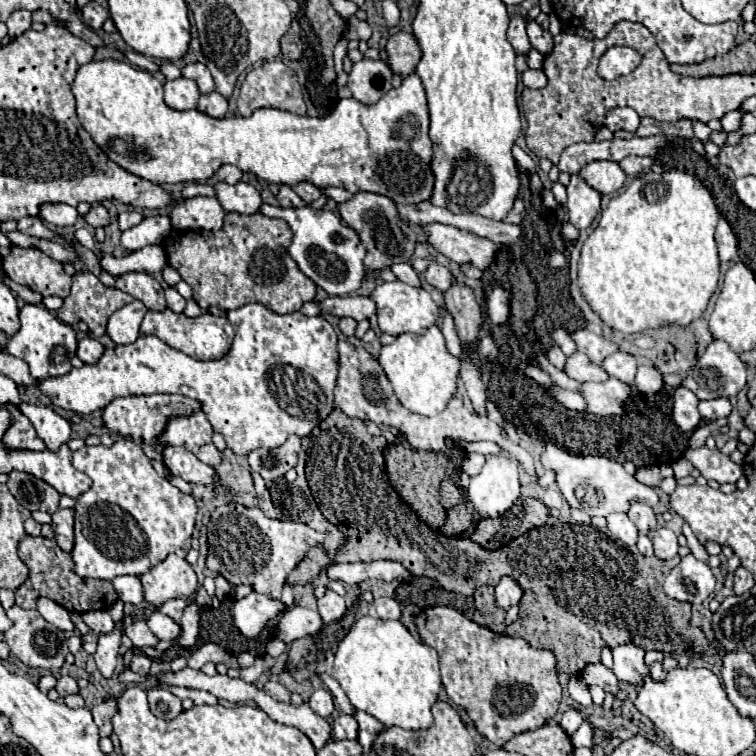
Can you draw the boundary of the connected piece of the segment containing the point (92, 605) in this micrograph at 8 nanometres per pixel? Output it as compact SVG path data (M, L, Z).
M26 536L18 544L18 556L28 566L28 580L22 588L16 590L16 604L22 608L36 608L38 596L48 596L60 606L68 608L70 612L88 612L88 610L108 610L114 602L114 586L108 580L94 580L94 578L80 578L72 572L72 558L64 550L58 548L54 540L48 538L34 538Z

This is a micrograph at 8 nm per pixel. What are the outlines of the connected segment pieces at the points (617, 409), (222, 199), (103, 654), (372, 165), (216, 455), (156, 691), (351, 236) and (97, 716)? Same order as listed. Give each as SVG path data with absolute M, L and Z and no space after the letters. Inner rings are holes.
M616 378L606 382L584 382L580 394L586 400L586 412L596 416L616 416L622 414L624 402L632 396L632 388Z
M216 182L214 190L216 190L216 198L218 198L220 206L226 212L254 214L262 206L260 192L254 186L246 184L246 182L238 182L234 186L230 186L226 182Z
M116 622L116 628L112 632L100 634L100 638L98 638L98 650L94 654L94 660L98 664L98 670L106 678L114 676L118 648L120 648L120 638L122 638L122 622Z
M100 60L84 64L72 84L76 96L78 118L92 134L92 140L124 170L146 178L154 184L202 182L208 180L220 166L234 164L242 172L252 172L258 178L274 184L294 186L298 182L312 182L318 188L344 188L352 194L374 192L388 196L396 204L418 204L432 198L432 140L428 138L428 104L424 86L418 74L404 78L402 86L386 92L376 104L360 104L356 98L338 102L334 114L326 118L298 116L288 110L260 108L250 118L212 118L200 110L172 110L162 100L162 82L148 70L134 68L118 60Z
M206 444L206 446L200 448L200 452L198 452L198 460L202 460L204 464L210 464L210 466L216 466L216 464L220 464L220 460L222 460L222 452L220 452L214 444Z
M150 688L148 702L152 714L162 720L172 720L182 712L182 700L164 688Z
M310 206L304 208L284 208L288 210L288 218L284 218L292 232L292 244L288 248L290 256L298 262L300 270L320 288L324 288L330 296L352 294L360 288L366 278L364 256L366 248L356 230L348 228L342 218L330 210L314 210Z
M108 698L102 704L92 708L94 722L100 728L100 736L110 736L112 734L112 716L116 714L116 698Z

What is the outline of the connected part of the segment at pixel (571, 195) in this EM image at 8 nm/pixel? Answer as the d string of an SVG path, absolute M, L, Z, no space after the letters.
M578 174L572 176L568 184L568 210L570 222L576 228L588 228L600 210L600 192L586 184L586 180Z

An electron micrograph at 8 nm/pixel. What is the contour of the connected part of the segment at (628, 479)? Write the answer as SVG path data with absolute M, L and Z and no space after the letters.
M544 442L544 452L540 456L540 462L546 470L552 470L556 476L556 484L562 492L562 496L568 500L570 508L578 508L588 512L590 516L608 516L612 512L628 512L628 504L632 500L644 502L648 506L654 506L658 502L658 496L652 488L640 484L634 476L630 476L622 464L606 458L606 456L576 456L570 454L550 442Z

